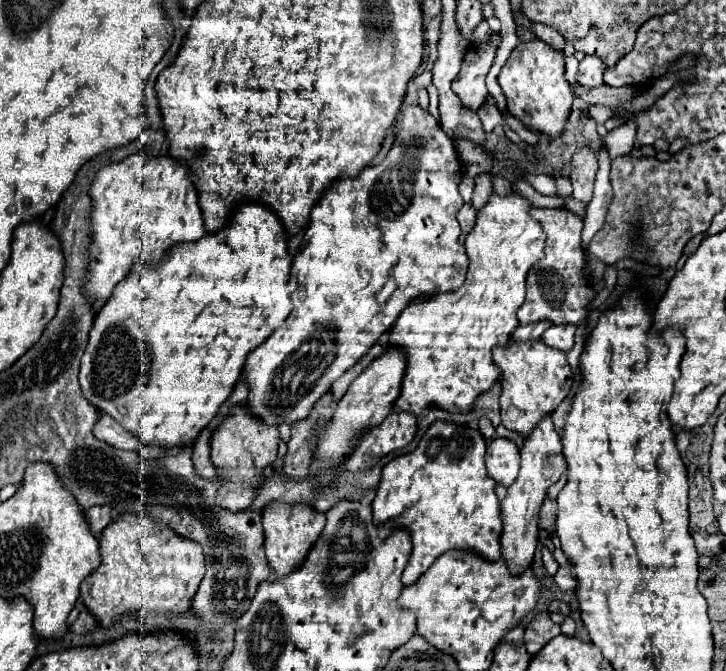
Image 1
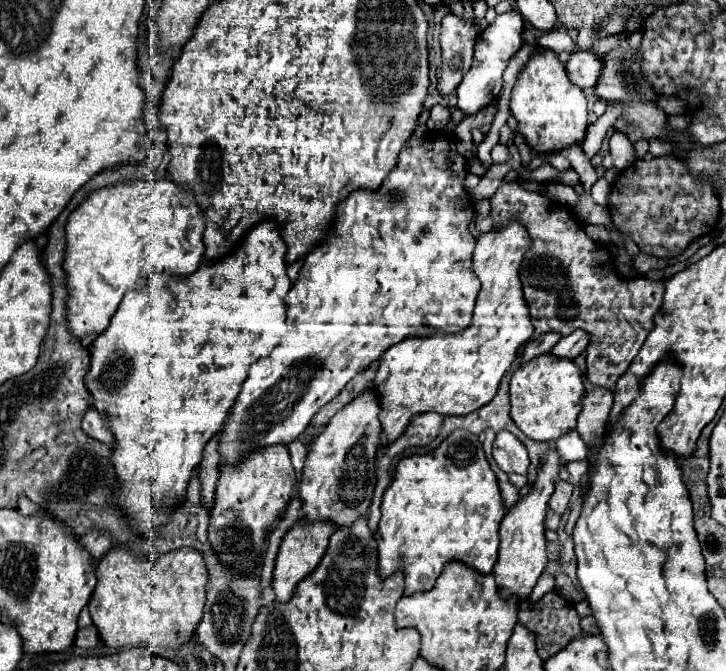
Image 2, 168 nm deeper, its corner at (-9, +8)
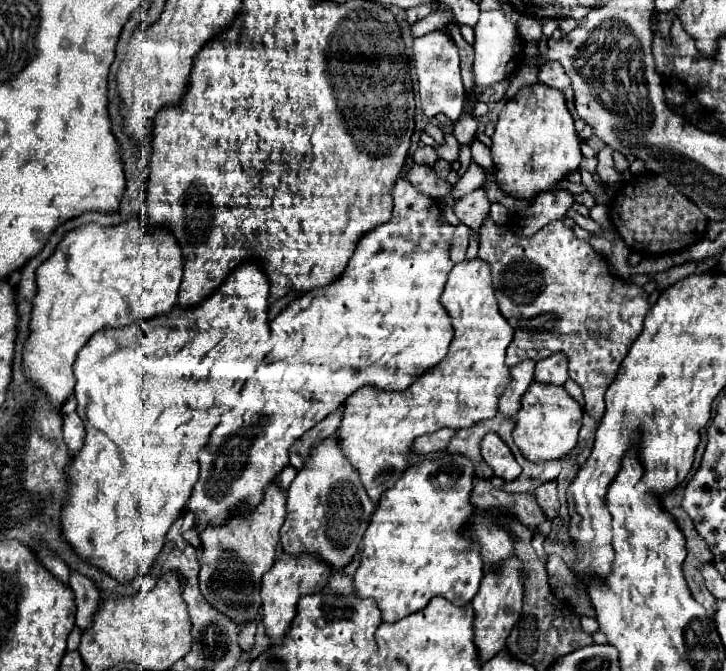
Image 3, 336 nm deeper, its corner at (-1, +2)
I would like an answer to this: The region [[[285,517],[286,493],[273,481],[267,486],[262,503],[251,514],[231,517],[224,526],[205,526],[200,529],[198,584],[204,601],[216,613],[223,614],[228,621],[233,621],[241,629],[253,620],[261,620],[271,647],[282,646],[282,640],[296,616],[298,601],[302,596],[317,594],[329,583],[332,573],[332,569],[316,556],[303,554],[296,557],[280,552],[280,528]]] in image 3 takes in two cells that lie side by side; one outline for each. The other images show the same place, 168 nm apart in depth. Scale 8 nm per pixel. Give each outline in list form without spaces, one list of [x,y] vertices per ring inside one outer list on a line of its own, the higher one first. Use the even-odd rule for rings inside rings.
[[[276,481],[267,486],[262,503],[257,505],[255,511],[249,515],[236,515],[231,517],[224,526],[205,526],[200,529],[201,547],[199,550],[200,572],[198,584],[201,595],[208,605],[227,617],[228,621],[241,629],[253,620],[262,619],[262,601],[260,597],[261,581],[263,574],[266,574],[274,565],[280,552],[280,528],[283,526],[286,517],[286,493],[281,491]]]
[[[279,552],[274,565],[261,581],[260,597],[262,601],[262,619],[265,634],[269,638],[270,646],[282,646],[282,640],[287,635],[297,613],[298,601],[302,596],[317,594],[329,583],[332,569],[316,558],[303,554],[296,557]]]

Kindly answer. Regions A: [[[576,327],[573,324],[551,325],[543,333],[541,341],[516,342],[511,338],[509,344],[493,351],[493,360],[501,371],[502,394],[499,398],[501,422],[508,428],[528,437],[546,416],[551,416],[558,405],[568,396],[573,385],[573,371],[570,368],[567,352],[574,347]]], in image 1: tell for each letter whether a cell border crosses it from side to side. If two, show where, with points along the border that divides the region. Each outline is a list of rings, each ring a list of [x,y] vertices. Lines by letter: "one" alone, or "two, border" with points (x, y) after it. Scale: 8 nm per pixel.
A: two, border (541, 341), (554, 347), (566, 352)

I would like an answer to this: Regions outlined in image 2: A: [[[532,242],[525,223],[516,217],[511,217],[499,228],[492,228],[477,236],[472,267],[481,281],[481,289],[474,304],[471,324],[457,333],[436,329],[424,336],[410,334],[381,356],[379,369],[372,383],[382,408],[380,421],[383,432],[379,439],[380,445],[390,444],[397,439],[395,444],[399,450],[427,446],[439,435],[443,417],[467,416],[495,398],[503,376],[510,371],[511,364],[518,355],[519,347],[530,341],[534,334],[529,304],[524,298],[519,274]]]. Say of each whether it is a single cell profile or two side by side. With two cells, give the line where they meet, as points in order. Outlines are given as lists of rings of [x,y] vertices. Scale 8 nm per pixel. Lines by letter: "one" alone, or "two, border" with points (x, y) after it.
A: two, border (444, 416), (434, 411), (414, 414), (406, 428), (397, 438)

